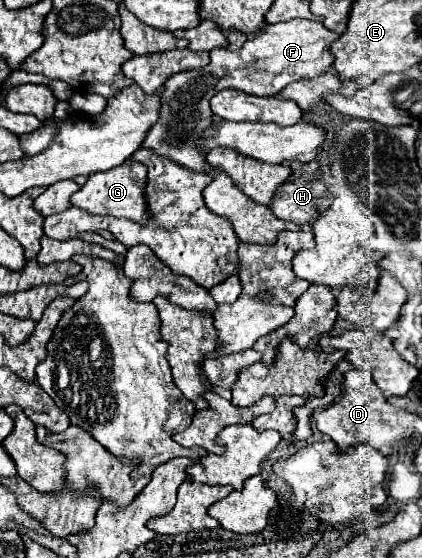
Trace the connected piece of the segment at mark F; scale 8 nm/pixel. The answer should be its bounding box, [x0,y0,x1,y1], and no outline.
[142,19,338,173]

